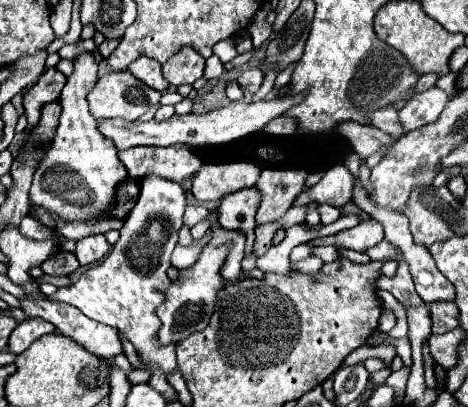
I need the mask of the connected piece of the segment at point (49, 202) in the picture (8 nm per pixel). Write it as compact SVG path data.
M84 52L74 58L74 74L68 78L60 94L62 116L56 138L40 160L30 188L32 204L48 208L68 222L104 218L104 214L114 206L116 186L128 174L124 164L118 160L118 150L114 148L112 140L106 140L96 130L98 120L90 116L88 110L86 94L90 92L90 86L94 88L96 84L96 70L98 64L90 52Z

